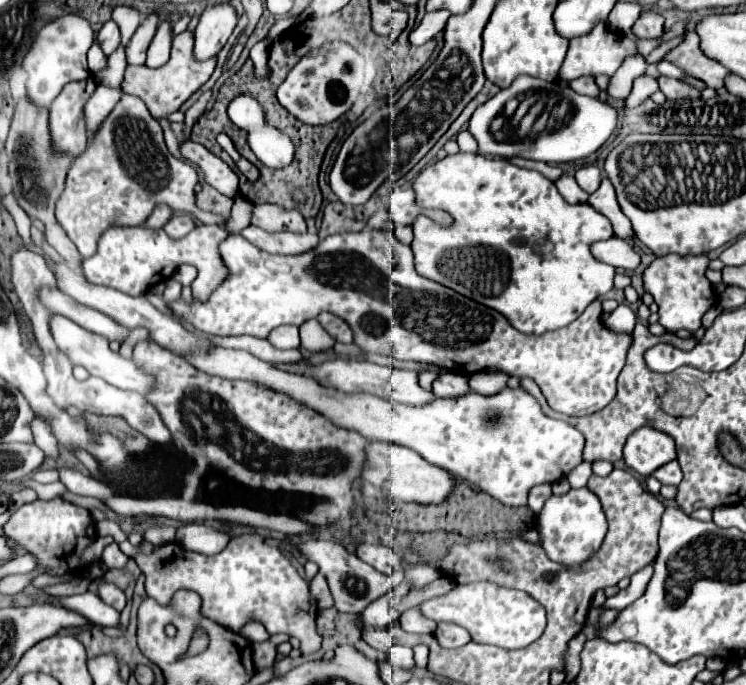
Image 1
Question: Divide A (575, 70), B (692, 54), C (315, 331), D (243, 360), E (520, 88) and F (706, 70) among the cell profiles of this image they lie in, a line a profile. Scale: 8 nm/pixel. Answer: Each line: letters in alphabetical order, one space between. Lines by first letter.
A
B F
C
D
E

